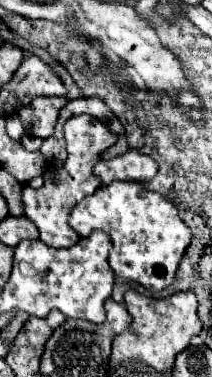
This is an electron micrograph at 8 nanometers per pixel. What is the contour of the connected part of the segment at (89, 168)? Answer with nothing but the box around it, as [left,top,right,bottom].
[21,115,117,247]

